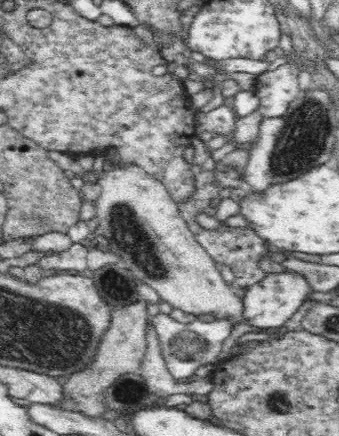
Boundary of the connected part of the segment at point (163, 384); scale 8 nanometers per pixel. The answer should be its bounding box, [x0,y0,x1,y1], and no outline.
[138,325,212,403]

